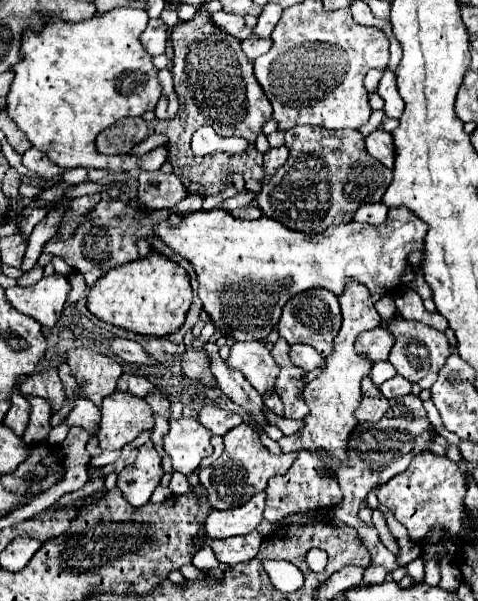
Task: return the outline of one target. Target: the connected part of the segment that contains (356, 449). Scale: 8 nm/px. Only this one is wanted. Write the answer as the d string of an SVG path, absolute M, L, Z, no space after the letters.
M382 417L376 423L360 423L358 429L354 429L354 433L350 435L350 445L348 445L348 457L350 457L350 465L344 465L342 469L338 469L338 483L340 489L344 493L344 501L338 503L332 509L332 515L340 521L344 521L346 525L350 525L352 529L358 531L360 541L366 545L366 549L372 553L372 565L382 565L388 571L398 569L396 563L396 555L392 555L384 543L380 541L380 535L376 531L376 527L372 523L364 523L358 517L358 505L360 501L378 485L384 485L386 481L390 481L394 475L402 473L408 469L408 465L412 463L412 459L418 453L430 451L430 441L434 439L436 431L432 427L432 423L428 421L428 417L416 417L416 419L404 419L404 417Z

